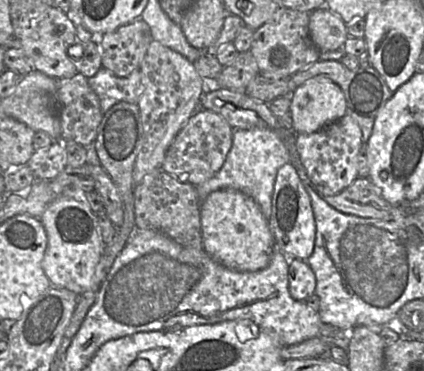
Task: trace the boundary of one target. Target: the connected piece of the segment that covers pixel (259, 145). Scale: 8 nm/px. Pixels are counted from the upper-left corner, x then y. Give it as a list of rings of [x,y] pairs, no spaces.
[[[267,128],[235,129],[232,146],[221,169],[209,180],[196,186],[202,203],[212,192],[235,189],[252,198],[269,220],[272,213],[272,195],[276,175],[280,167],[289,163],[288,149],[281,137]]]

